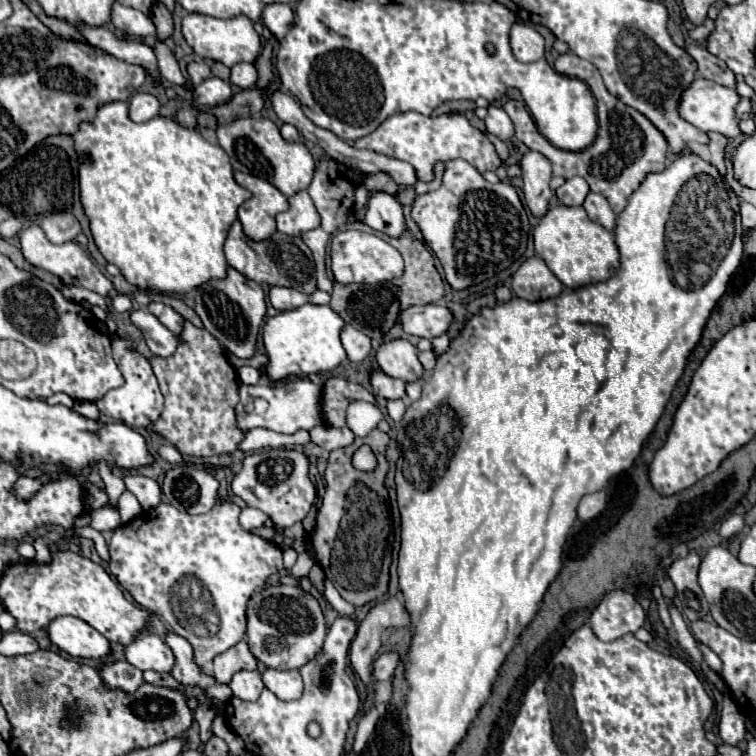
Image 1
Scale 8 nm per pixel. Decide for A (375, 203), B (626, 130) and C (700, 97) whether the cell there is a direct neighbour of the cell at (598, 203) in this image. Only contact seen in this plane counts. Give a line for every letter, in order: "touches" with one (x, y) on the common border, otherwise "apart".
A: apart
B: touches (605, 199)
C: apart

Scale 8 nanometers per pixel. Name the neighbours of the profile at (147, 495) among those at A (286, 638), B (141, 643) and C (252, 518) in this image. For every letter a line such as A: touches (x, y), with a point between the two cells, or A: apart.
A: apart
B: apart
C: apart

